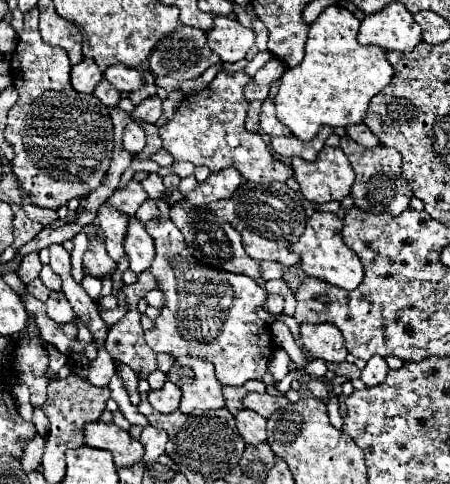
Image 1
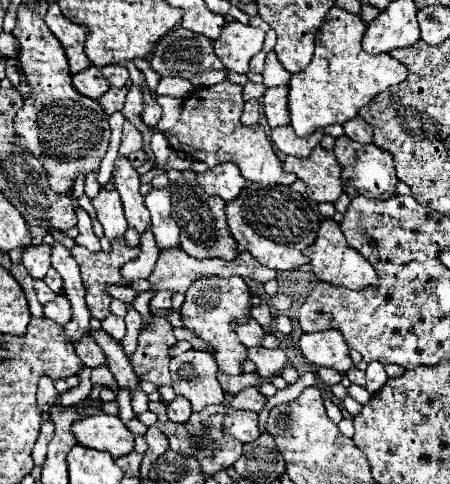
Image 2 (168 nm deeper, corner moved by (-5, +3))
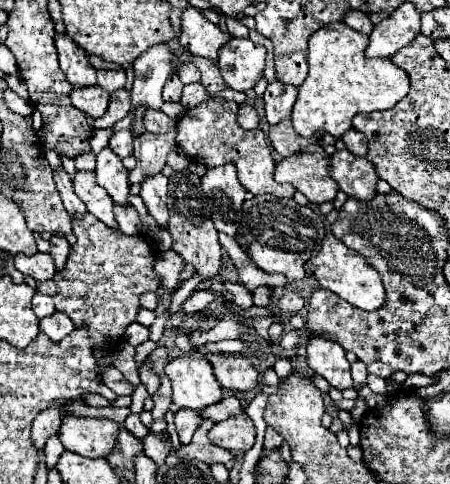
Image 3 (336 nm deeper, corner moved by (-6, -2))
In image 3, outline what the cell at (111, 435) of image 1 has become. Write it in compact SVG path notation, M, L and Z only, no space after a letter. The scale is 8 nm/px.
M65 415L59 429L59 439L67 451L83 457L103 457L117 443L119 425L107 419Z

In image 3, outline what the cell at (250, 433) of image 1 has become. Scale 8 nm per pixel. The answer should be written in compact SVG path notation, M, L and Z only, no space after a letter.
M241 413L239 417L229 417L227 421L215 423L207 437L213 445L227 451L248 451L255 443L256 430L247 413Z

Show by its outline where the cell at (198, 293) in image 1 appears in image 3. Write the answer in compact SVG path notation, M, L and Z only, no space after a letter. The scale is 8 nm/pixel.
M157 173L147 177L141 183L141 199L145 201L149 213L155 217L159 227L167 225L169 213L167 213L167 177Z

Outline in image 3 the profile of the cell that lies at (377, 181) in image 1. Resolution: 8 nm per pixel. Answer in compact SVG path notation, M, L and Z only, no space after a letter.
M347 149L337 151L329 163L329 175L339 183L341 191L359 201L369 201L377 195L375 167L365 159L349 153Z

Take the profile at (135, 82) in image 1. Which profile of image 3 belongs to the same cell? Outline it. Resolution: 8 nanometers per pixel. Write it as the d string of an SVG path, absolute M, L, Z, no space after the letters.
M109 69L109 71L97 71L97 83L107 93L115 93L117 89L125 87L125 71L123 69Z

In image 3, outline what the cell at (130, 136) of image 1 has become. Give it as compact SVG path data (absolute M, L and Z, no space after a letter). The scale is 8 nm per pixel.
M129 129L115 131L113 137L109 139L109 147L117 157L121 157L121 159L129 157L133 153L133 135L131 135L131 131Z

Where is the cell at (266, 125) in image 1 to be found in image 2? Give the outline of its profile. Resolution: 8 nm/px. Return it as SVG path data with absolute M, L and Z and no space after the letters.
M288 86L268 88L264 94L264 114L270 128L290 124L288 118Z

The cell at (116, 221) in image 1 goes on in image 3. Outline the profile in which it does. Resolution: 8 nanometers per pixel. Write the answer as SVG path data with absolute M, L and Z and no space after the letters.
M77 171L73 177L73 191L85 203L87 211L93 213L99 221L103 221L109 227L117 225L113 217L113 201L109 193L95 183L93 171Z

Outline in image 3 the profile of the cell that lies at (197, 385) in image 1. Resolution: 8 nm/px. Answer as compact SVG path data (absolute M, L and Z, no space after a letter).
M179 355L167 363L165 373L173 387L173 403L181 409L201 411L223 399L221 385L205 357Z

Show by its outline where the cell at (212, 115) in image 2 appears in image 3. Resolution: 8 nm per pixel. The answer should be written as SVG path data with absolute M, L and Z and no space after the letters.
M211 99L203 101L197 107L191 107L185 111L185 115L179 119L179 133L177 133L177 145L197 163L203 163L205 167L217 167L223 163L235 163L237 177L241 185L253 193L253 195L265 195L271 193L275 197L293 197L295 187L293 185L281 185L273 179L275 161L271 157L269 143L265 139L265 133L261 129L245 131L237 123L237 109L239 105L233 101L221 101Z

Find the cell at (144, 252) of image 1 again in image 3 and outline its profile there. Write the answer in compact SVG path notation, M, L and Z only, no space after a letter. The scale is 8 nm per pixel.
M105 147L101 153L97 153L95 175L97 185L101 185L117 205L127 207L125 199L129 195L129 171L123 167L121 159L111 153L111 149Z

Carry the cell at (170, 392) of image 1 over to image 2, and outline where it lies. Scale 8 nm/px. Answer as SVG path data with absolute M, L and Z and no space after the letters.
M176 396L172 402L168 402L166 412L168 412L168 418L172 422L186 422L190 418L190 414L192 414L190 402L184 396Z

